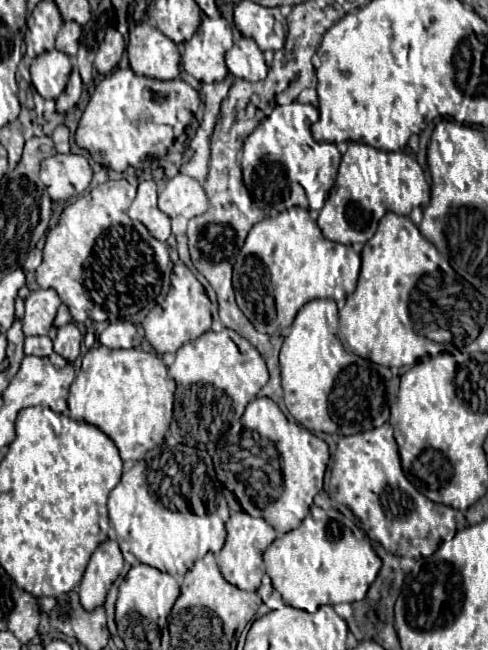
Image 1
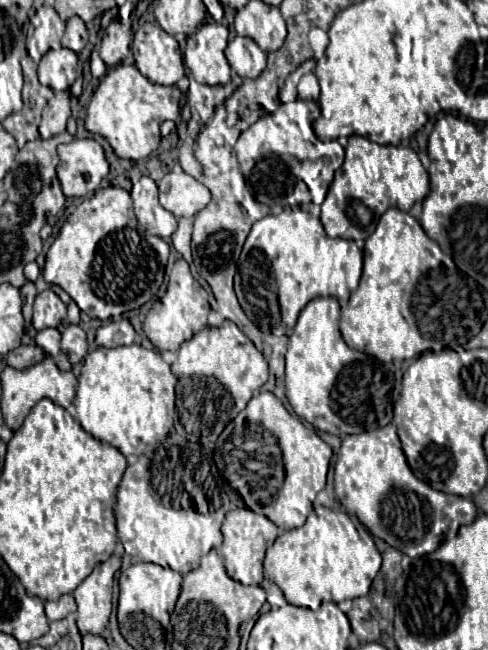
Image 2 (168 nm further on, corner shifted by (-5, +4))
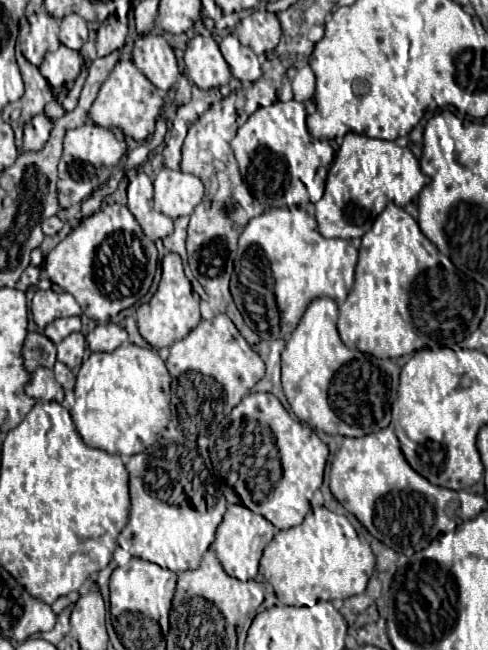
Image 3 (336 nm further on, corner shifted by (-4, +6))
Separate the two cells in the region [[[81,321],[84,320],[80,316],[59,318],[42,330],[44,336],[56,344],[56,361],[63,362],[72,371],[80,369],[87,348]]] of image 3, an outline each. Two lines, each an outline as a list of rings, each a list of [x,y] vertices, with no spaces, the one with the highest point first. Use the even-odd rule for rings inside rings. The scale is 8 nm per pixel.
[[[80,316],[59,318],[58,320],[50,322],[42,332],[44,336],[47,336],[51,342],[57,345],[58,342],[67,338],[72,332],[83,331],[84,327],[81,327],[81,321],[84,320]]]
[[[72,332],[56,345],[56,361],[63,362],[72,371],[78,370],[84,362],[86,348],[85,332]]]

